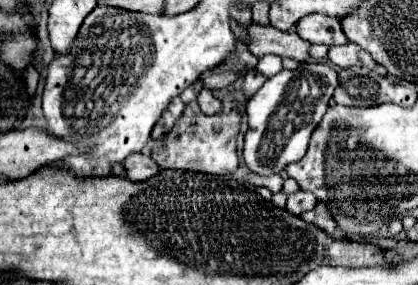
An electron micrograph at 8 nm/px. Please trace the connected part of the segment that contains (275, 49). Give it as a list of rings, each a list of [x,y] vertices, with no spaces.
[[[232,21],[232,31],[238,39],[248,39],[250,43],[250,51],[256,57],[262,55],[280,55],[280,57],[290,57],[294,61],[306,63],[310,61],[310,41],[304,41],[298,33],[284,33],[278,31],[274,27],[262,27],[262,25],[250,25],[246,31],[242,31],[242,27]]]

